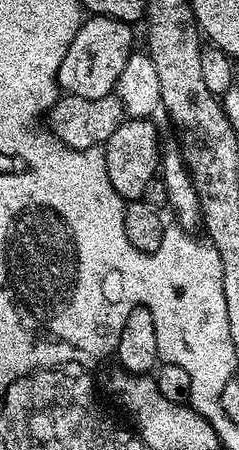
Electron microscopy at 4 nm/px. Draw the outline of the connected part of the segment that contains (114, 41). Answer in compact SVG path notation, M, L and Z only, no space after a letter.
M108 16L84 19L69 50L65 50L65 58L59 67L60 89L68 96L81 98L105 98L112 95L118 86L121 70L125 69L125 64L136 47L131 28L128 21Z

